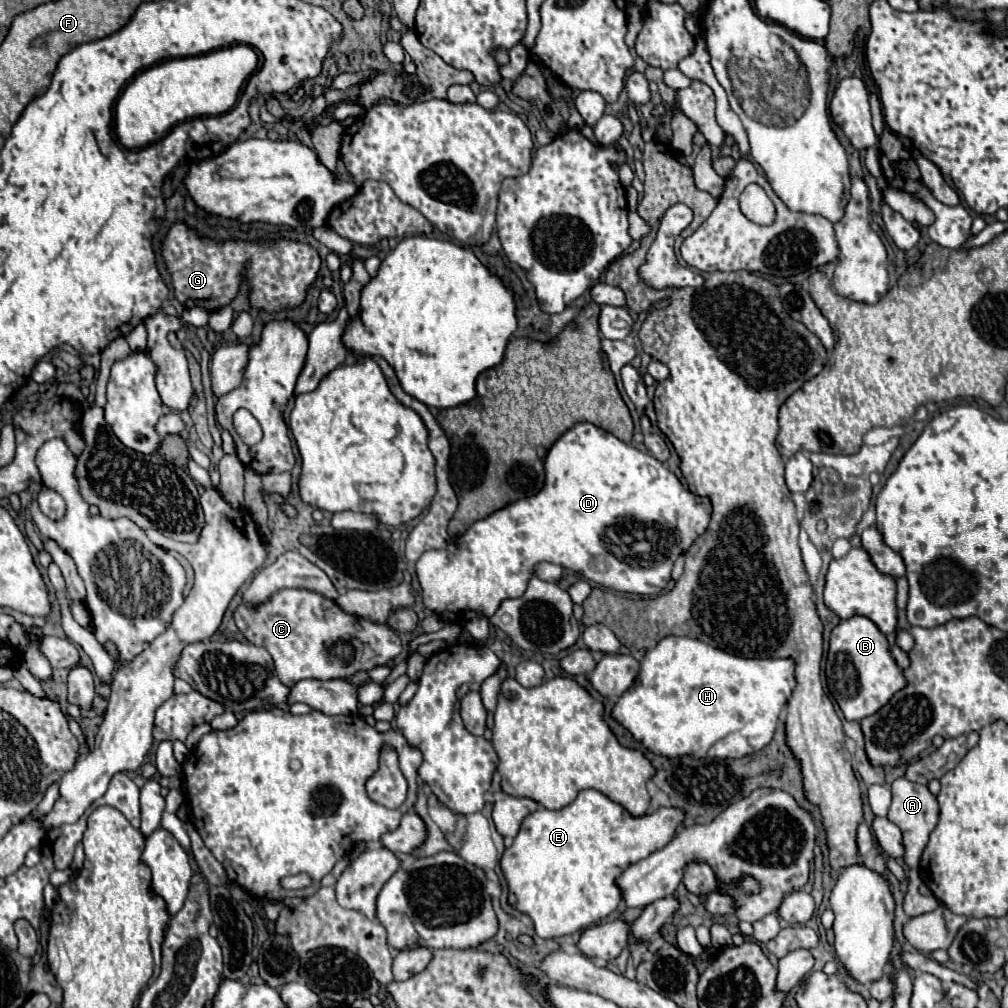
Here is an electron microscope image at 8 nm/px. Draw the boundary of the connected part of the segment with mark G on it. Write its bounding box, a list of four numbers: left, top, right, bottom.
[162,223,322,311]

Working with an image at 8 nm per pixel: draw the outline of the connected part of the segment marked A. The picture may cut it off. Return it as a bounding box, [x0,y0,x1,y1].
[888,777,938,869]

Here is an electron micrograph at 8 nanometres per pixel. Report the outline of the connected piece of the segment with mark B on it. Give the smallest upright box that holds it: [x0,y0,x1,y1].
[826,615,906,721]

